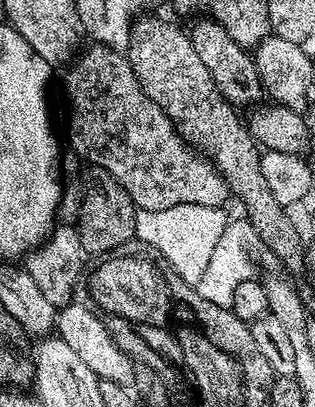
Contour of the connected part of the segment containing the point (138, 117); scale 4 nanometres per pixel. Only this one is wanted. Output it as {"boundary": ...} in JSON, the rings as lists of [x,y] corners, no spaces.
{"boundary":[[[93,43],[91,47],[85,47],[67,65],[68,73],[60,88],[64,95],[64,128],[68,131],[68,144],[73,148],[69,149],[81,161],[88,160],[84,162],[109,172],[142,211],[165,210],[182,203],[223,209],[230,200],[227,182],[215,164],[207,156],[198,154],[197,149],[176,131],[169,116],[144,93],[127,55],[105,44]]]}

